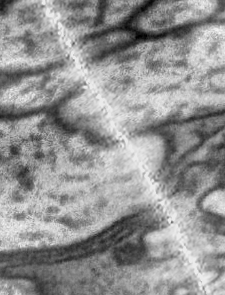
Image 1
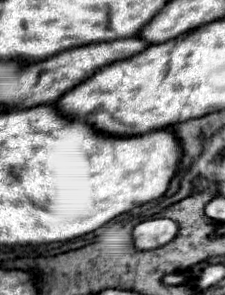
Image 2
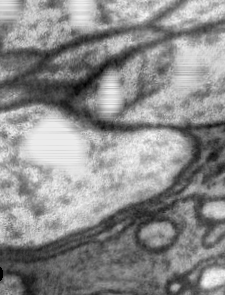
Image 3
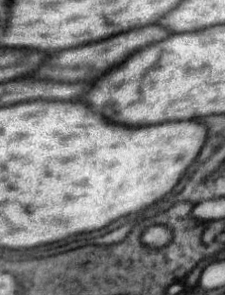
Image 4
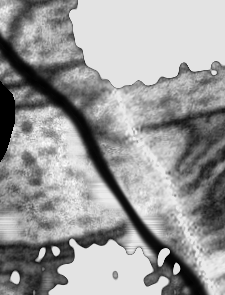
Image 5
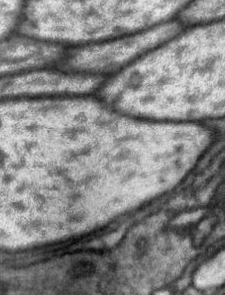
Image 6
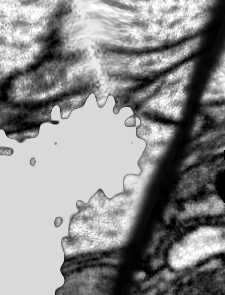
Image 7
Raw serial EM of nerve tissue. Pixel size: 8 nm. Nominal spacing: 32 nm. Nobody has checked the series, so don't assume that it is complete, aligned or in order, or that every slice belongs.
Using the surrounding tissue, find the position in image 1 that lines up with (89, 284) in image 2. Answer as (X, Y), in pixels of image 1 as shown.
(96, 294)

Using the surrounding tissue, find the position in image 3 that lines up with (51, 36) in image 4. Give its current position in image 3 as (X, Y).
(56, 33)

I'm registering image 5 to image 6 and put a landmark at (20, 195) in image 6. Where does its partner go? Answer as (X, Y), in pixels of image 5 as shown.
(43, 197)

